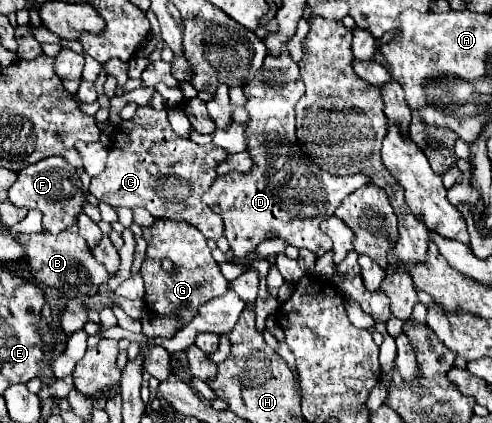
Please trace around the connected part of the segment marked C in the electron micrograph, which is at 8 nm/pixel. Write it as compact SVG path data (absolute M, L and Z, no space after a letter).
M155 95L149 105L137 109L133 119L123 121L115 129L107 167L101 175L91 179L89 191L97 201L111 207L145 207L153 217L183 219L197 227L207 239L217 241L223 237L223 221L201 201L201 197L217 179L217 165L221 165L227 155L229 153L215 143L197 145L171 131L165 103Z

